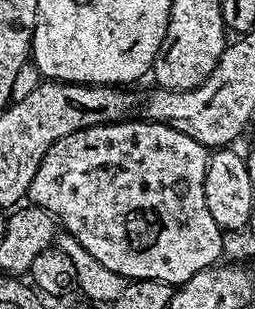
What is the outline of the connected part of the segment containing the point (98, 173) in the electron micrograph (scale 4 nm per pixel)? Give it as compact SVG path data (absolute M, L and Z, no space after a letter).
M130 118L119 120L116 124L91 126L67 134L67 138L59 138L59 142L49 147L31 182L28 199L44 212L51 213L59 221L60 227L71 233L79 242L79 246L83 246L83 250L87 250L87 254L95 258L95 262L103 262L107 270L115 270L115 274L124 276L126 281L158 280L179 286L187 282L187 278L195 278L199 270L207 270L218 263L222 259L221 251L225 248L226 237L223 235L223 230L217 225L215 218L211 218L211 210L207 210L207 198L203 198L203 182L207 178L207 162L210 155L210 149L195 142L195 138L187 138L187 134L179 134L179 130L175 130L169 124L156 124L150 120Z

